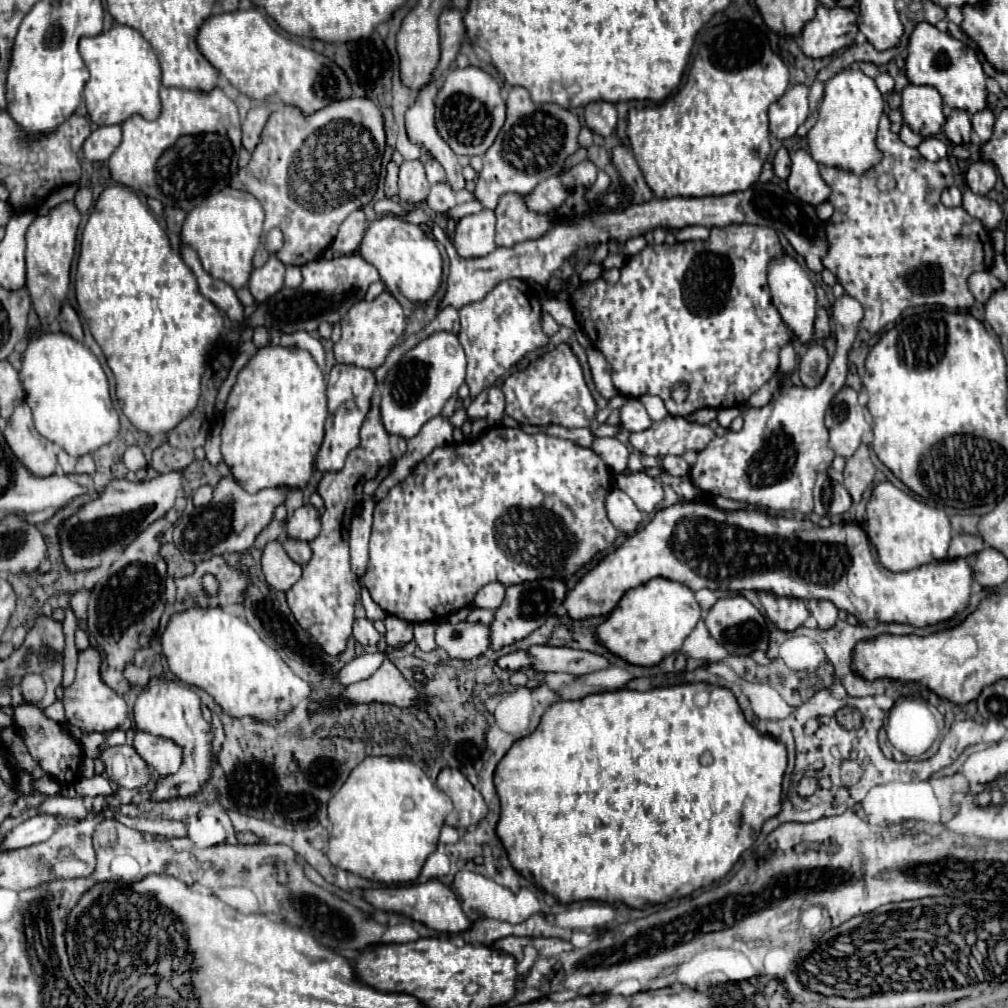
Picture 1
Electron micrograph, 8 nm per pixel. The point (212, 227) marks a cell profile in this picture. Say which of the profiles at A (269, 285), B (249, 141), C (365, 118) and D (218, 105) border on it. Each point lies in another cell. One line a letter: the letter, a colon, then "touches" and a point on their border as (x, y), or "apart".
A: touches (249, 277)
B: apart
C: touches (263, 213)
D: touches (204, 199)

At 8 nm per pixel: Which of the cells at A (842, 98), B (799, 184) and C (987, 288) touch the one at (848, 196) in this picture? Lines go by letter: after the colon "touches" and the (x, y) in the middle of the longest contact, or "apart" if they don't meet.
A: touches (873, 165)
B: touches (826, 182)
C: touches (968, 286)

